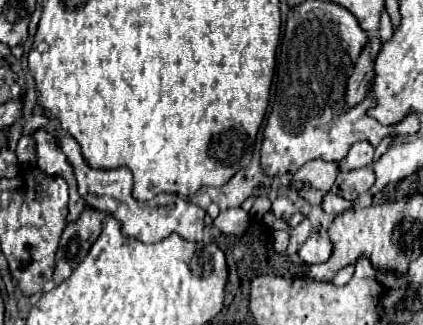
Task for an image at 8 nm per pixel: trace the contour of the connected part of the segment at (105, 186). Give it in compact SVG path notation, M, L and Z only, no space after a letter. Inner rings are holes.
M57 136L57 144L61 146L61 150L65 152L65 156L69 158L69 162L75 170L75 178L77 178L77 184L79 184L79 194L85 198L87 206L115 216L121 222L121 226L123 226L121 230L123 230L125 236L137 238L141 242L159 242L159 240L167 238L171 232L177 232L187 242L199 242L203 238L205 210L199 208L197 204L181 202L181 200L173 200L173 204L169 204L169 194L159 194L153 200L139 202L131 196L133 176L125 166L123 168L113 168L113 170L97 170L97 168L91 168L83 160L81 148L79 148L75 138Z

